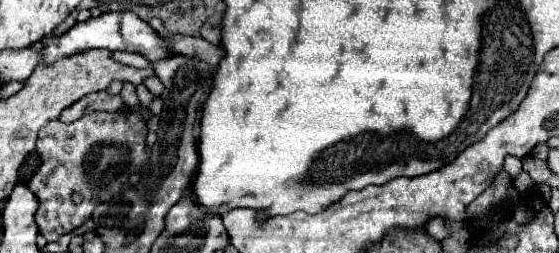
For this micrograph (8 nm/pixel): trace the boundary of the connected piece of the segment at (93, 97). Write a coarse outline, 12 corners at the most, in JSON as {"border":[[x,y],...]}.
{"border":[[108,91],[90,93],[60,115],[72,123],[90,111],[122,111],[126,103]]}

